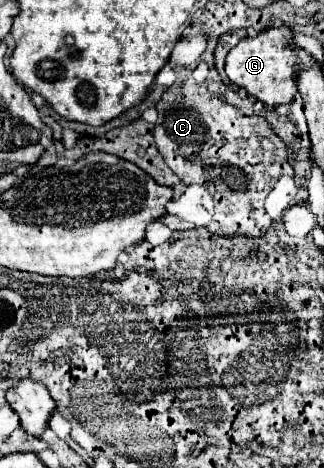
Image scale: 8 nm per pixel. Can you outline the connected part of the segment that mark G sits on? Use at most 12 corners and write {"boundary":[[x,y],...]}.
{"boundary":[[287,26],[243,38],[225,60],[227,78],[265,106],[297,92]]}

